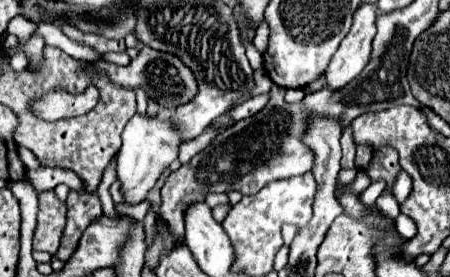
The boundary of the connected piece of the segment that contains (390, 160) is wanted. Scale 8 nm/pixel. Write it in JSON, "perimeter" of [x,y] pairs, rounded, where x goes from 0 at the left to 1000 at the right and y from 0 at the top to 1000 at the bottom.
{"perimeter":[[[853,534],[853,542],[844,542],[844,549],[827,570],[822,599],[809,617],[827,657],[853,650],[853,657],[858,657],[858,679],[871,679],[876,657],[880,657],[880,643],[884,643],[884,628],[889,628],[884,556],[880,556],[876,542],[867,542],[867,534]]]}

